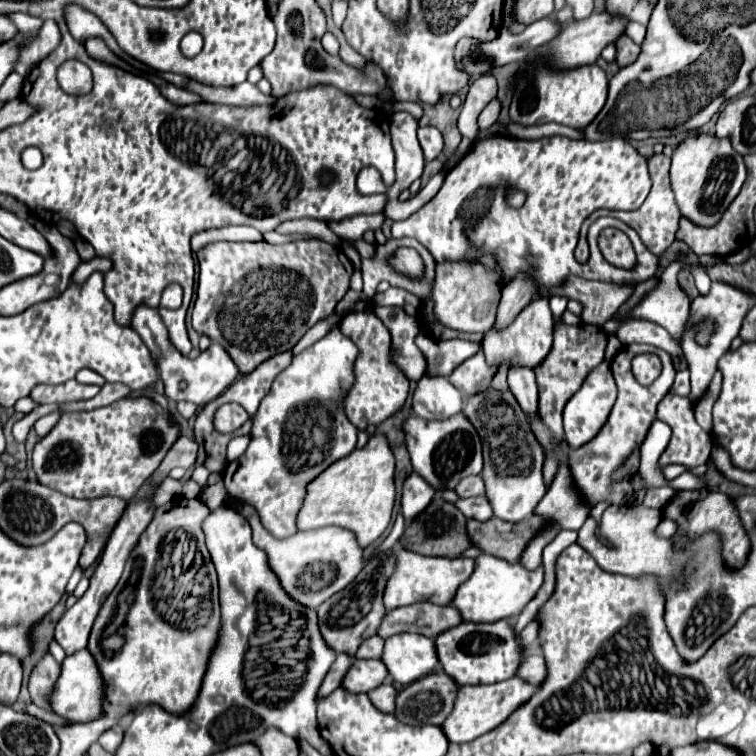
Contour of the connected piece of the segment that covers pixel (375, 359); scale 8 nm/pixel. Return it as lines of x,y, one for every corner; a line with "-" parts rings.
370,307
364,311
346,313
338,327
358,347
358,357
354,363
354,383
342,399
342,409
350,423
364,431
368,425
382,423
404,405
410,383
402,375
402,371
390,363
390,333

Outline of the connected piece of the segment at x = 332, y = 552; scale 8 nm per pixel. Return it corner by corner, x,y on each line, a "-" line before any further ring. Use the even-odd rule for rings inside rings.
242,505
242,515
250,521
254,531
254,545
268,553
268,563
282,581
282,587
306,607
318,607
334,593
342,591
364,567
362,547
356,543
356,535
342,527
322,527
314,531
298,531
292,537
276,539
272,537
258,519
258,513
252,507
-
324,563
324,565
318,565

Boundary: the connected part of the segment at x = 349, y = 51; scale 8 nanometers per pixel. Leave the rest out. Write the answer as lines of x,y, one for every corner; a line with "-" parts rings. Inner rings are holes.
328,19
328,31
332,31
336,37
338,37
338,41
340,41
340,57
342,57
342,61
346,61
350,67
358,67
358,69
364,69
364,65
368,63
368,59
364,59
362,55
358,55
348,43
346,43
346,39
344,39
344,35
334,27
334,23

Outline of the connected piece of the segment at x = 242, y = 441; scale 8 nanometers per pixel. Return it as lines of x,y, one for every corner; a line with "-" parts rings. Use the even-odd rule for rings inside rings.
248,435
232,439
230,445
228,445
228,463
240,459
240,455
246,451
246,445
248,445
248,443
250,443
250,437
248,437

